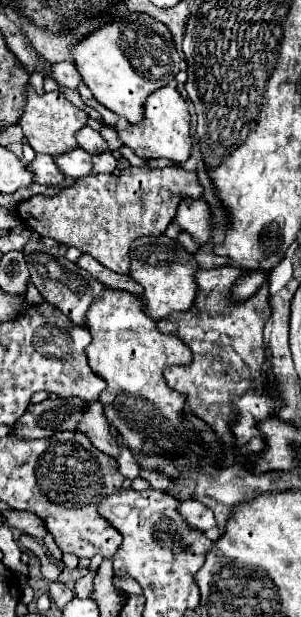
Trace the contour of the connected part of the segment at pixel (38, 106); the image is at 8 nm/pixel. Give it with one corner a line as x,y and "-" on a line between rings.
26,85
26,105
20,117
20,127
24,131
24,137
28,141
28,145
36,151
36,153
46,153
46,155
56,155
56,153
68,153
72,149
78,147
78,143
74,141
74,133
78,129
82,129
88,121
88,115
74,107
60,91
52,91
46,95
38,95
34,91
32,85

